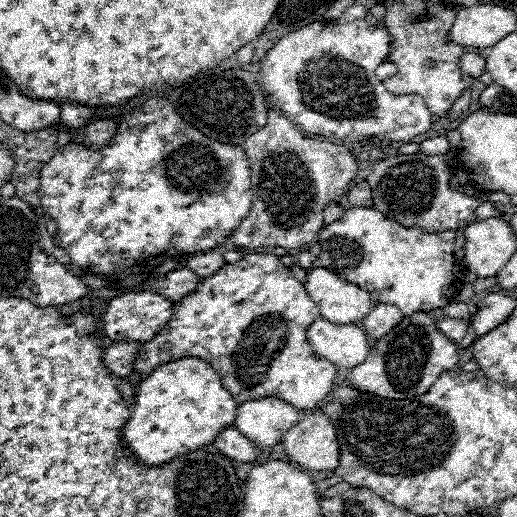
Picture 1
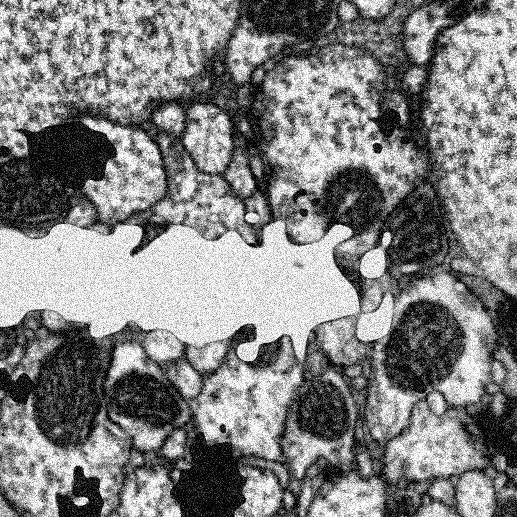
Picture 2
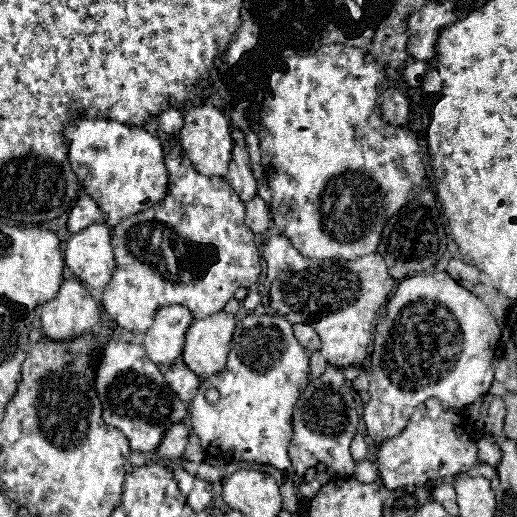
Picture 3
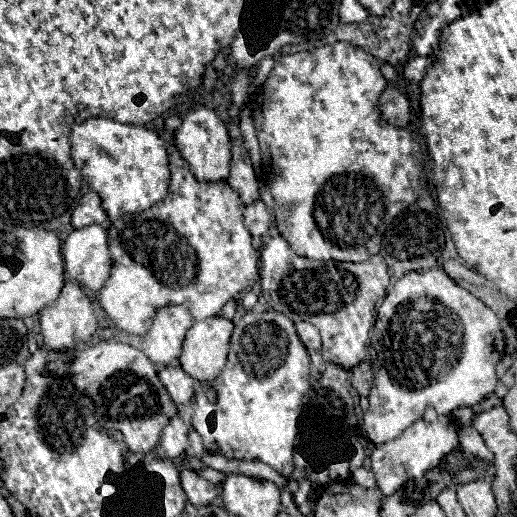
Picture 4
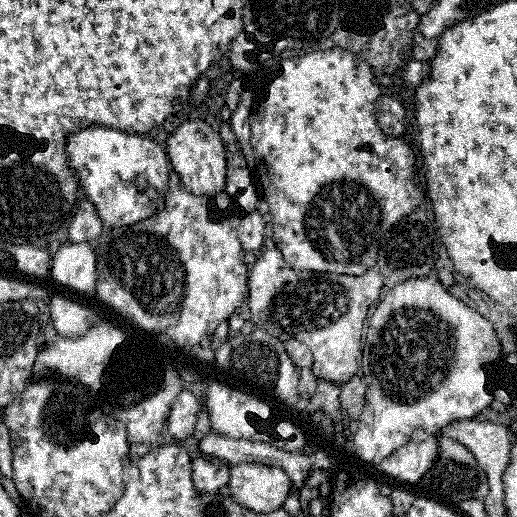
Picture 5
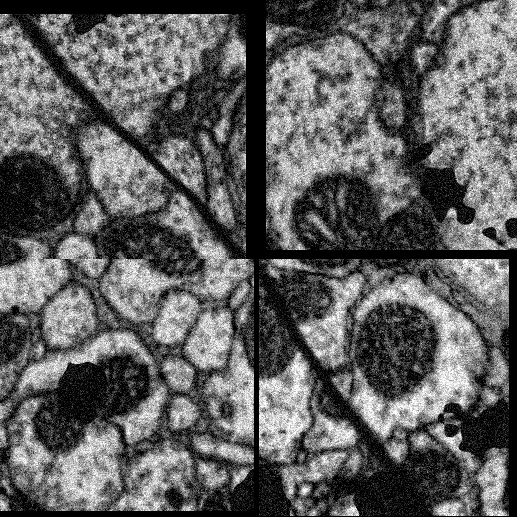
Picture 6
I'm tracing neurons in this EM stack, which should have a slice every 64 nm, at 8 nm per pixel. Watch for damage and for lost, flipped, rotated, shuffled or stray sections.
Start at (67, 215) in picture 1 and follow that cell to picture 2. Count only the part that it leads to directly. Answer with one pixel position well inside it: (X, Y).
(335, 167)

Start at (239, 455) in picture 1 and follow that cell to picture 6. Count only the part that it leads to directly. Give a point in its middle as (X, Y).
(91, 220)

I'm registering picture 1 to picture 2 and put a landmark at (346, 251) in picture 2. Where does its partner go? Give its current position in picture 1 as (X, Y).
(245, 172)

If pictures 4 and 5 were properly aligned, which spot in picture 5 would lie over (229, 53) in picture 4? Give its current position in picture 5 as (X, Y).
(224, 62)

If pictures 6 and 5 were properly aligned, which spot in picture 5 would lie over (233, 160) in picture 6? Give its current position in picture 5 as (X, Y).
(252, 145)

